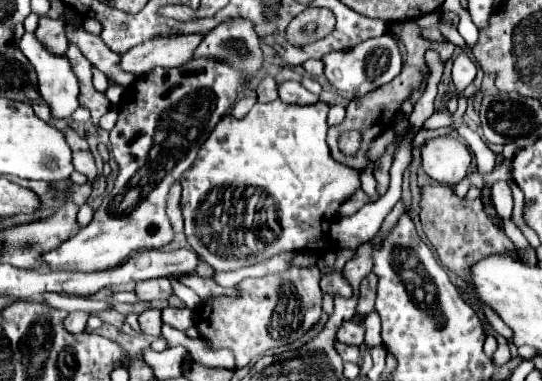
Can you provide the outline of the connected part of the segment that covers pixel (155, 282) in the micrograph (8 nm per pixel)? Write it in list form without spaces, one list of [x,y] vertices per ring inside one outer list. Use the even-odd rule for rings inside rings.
[[[159,277],[159,279],[149,279],[149,281],[141,281],[135,287],[135,293],[139,299],[143,301],[155,301],[155,299],[169,299],[173,295],[173,287],[169,283],[167,277]]]

